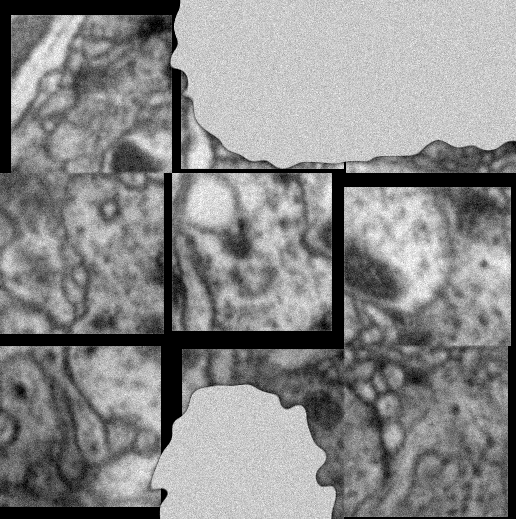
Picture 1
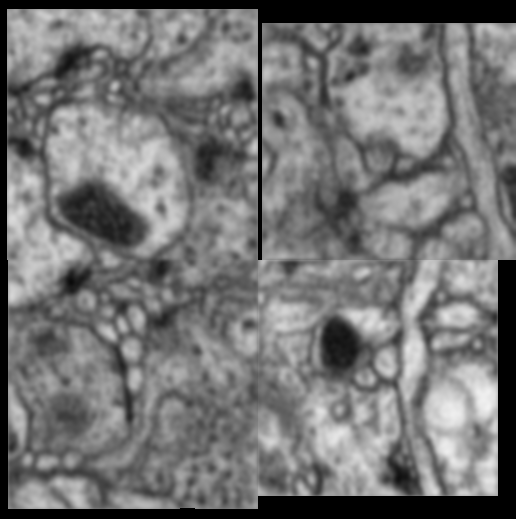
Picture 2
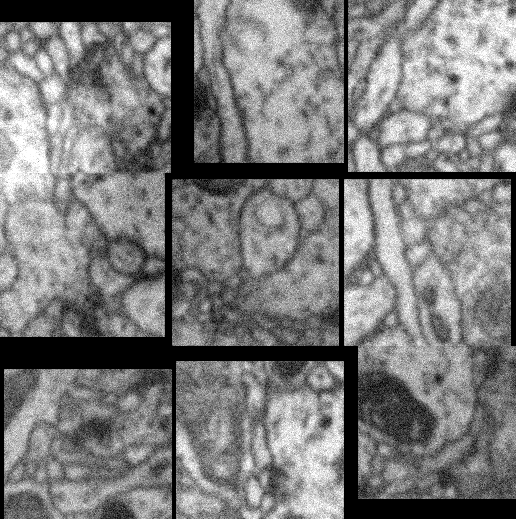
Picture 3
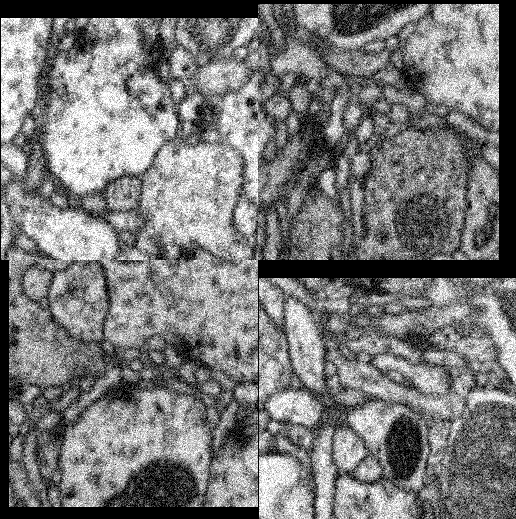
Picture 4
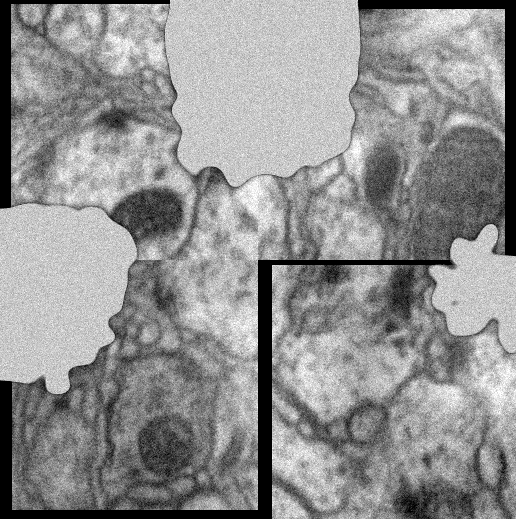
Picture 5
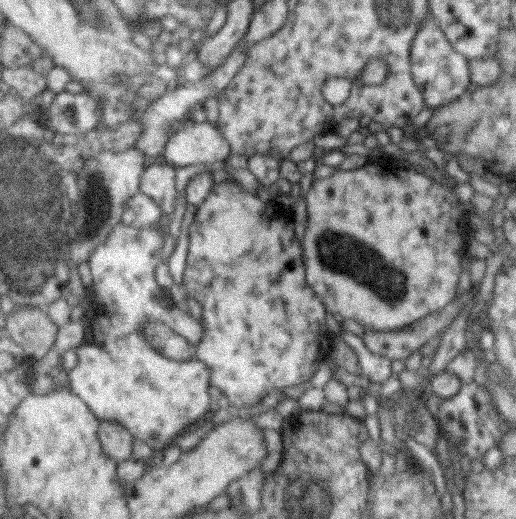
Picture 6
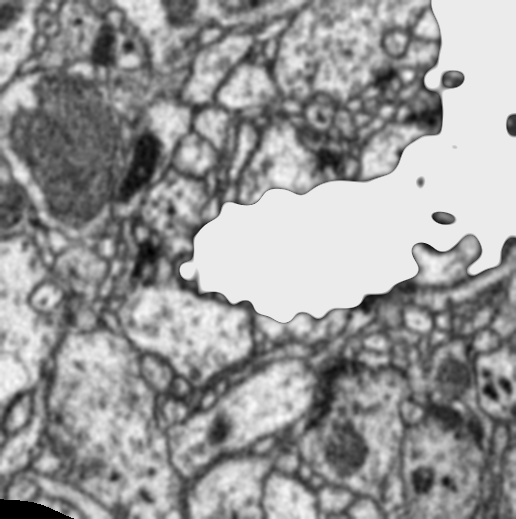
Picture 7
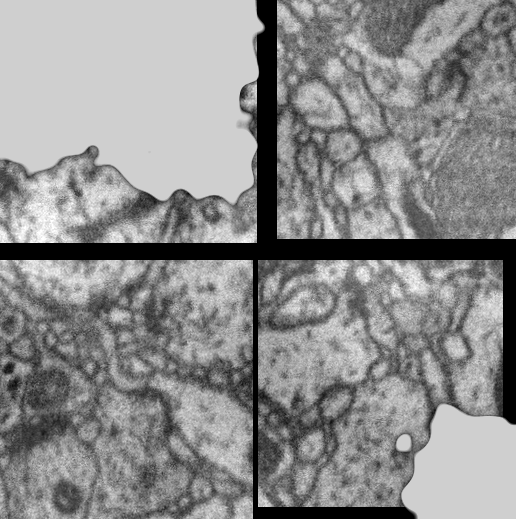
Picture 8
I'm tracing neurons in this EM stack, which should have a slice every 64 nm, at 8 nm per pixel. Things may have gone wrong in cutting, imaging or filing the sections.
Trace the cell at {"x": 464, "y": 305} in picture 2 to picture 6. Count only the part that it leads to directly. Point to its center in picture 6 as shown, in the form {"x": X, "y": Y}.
{"x": 198, "y": 143}

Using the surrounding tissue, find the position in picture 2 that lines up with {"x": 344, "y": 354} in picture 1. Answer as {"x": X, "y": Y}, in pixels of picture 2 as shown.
{"x": 86, "y": 296}

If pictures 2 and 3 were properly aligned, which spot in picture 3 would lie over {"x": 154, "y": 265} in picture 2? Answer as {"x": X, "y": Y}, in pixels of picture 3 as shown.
{"x": 435, "y": 478}

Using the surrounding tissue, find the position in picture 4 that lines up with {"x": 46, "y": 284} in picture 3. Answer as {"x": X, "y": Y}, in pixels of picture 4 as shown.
{"x": 204, "y": 224}

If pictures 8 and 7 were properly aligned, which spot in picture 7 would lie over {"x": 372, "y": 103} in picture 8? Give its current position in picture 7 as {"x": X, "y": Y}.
{"x": 188, "y": 77}

